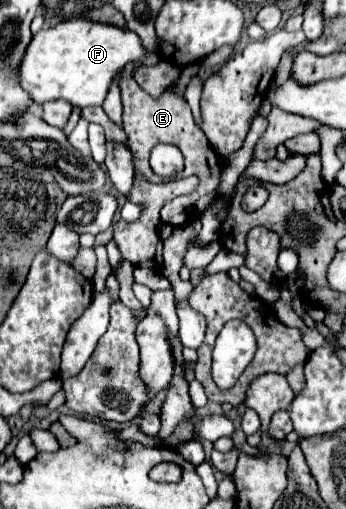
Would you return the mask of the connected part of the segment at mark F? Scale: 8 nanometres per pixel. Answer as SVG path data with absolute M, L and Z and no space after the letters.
M72 18L56 22L54 26L44 26L30 42L26 56L20 64L20 84L30 92L36 104L46 100L64 98L72 106L102 106L110 84L126 62L136 62L143 66L157 64L160 57L148 52L137 34L128 28L98 24L84 18Z

